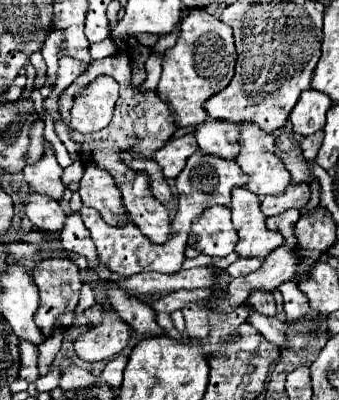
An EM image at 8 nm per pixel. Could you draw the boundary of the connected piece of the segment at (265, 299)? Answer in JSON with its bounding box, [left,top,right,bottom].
[249,293,275,317]

